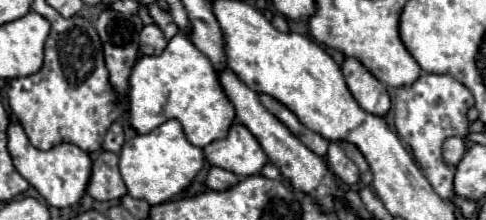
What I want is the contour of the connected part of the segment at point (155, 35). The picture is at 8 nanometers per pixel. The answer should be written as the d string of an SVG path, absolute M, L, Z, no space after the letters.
M147 25L141 31L141 55L161 55L167 45L161 29L157 25Z

